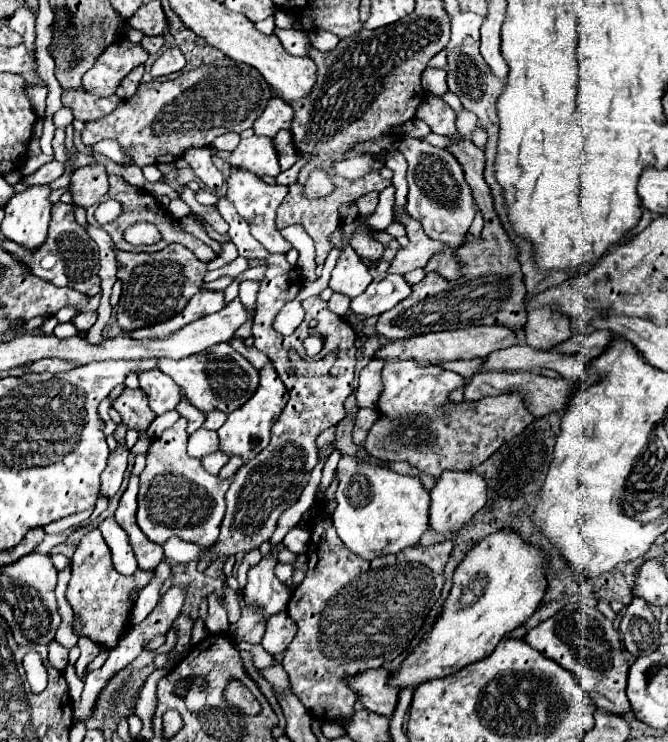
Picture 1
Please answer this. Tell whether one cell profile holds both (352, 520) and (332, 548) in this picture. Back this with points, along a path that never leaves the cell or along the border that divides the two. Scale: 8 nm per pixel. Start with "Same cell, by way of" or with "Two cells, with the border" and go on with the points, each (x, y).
Two cells, with the border (332, 517), (333, 526), (336, 528), (342, 543), (349, 550), (364, 557), (364, 559), (374, 560), (382, 555), (396, 554)

